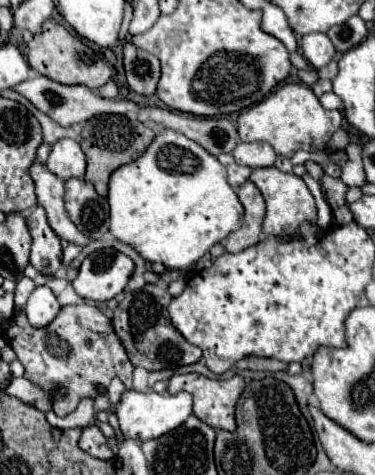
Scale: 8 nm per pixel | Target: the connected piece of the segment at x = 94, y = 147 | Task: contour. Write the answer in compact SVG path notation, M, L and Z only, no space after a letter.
M103 114L103 116L95 116L87 122L83 122L83 132L81 132L81 148L87 156L87 174L85 180L89 180L97 194L107 196L107 182L113 170L117 170L119 166L137 160L145 148L153 142L155 134L149 126L141 124L135 118L127 118L127 116L117 116L117 114Z

